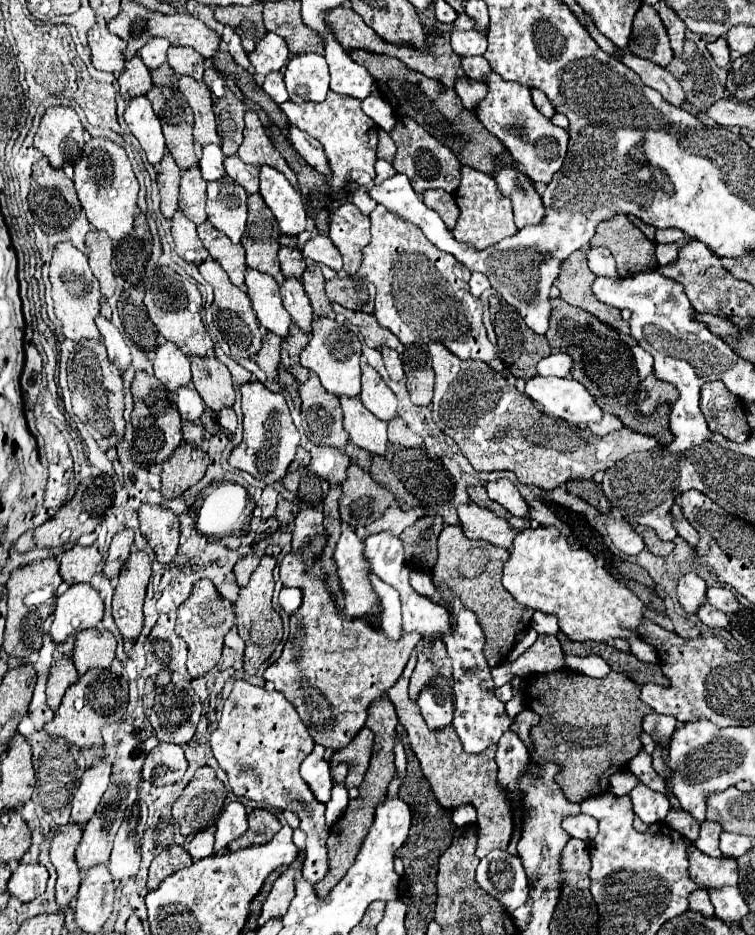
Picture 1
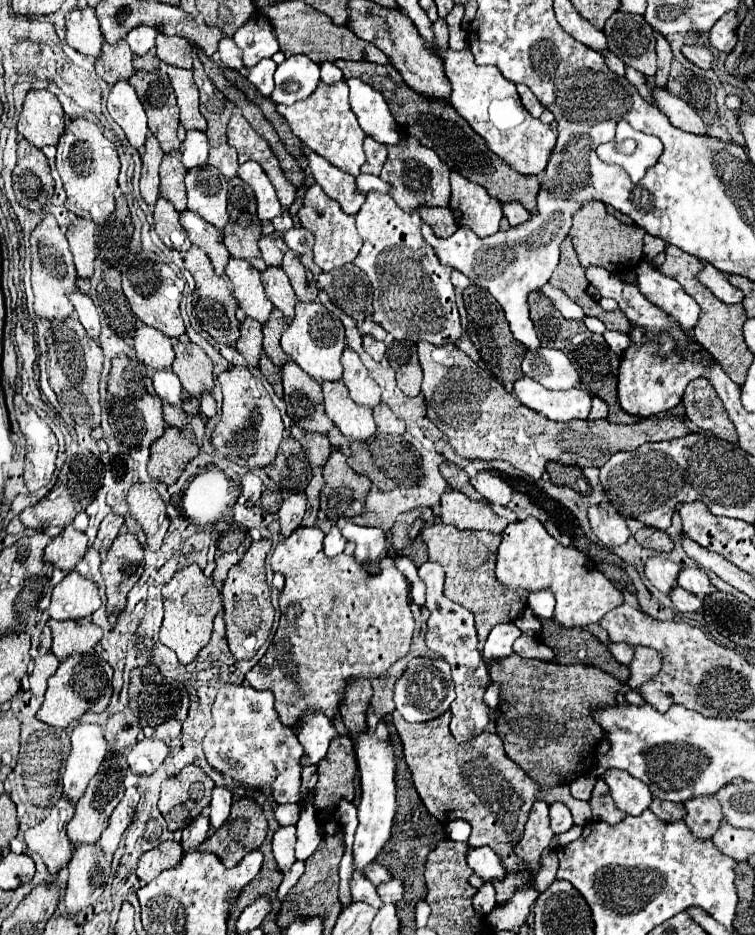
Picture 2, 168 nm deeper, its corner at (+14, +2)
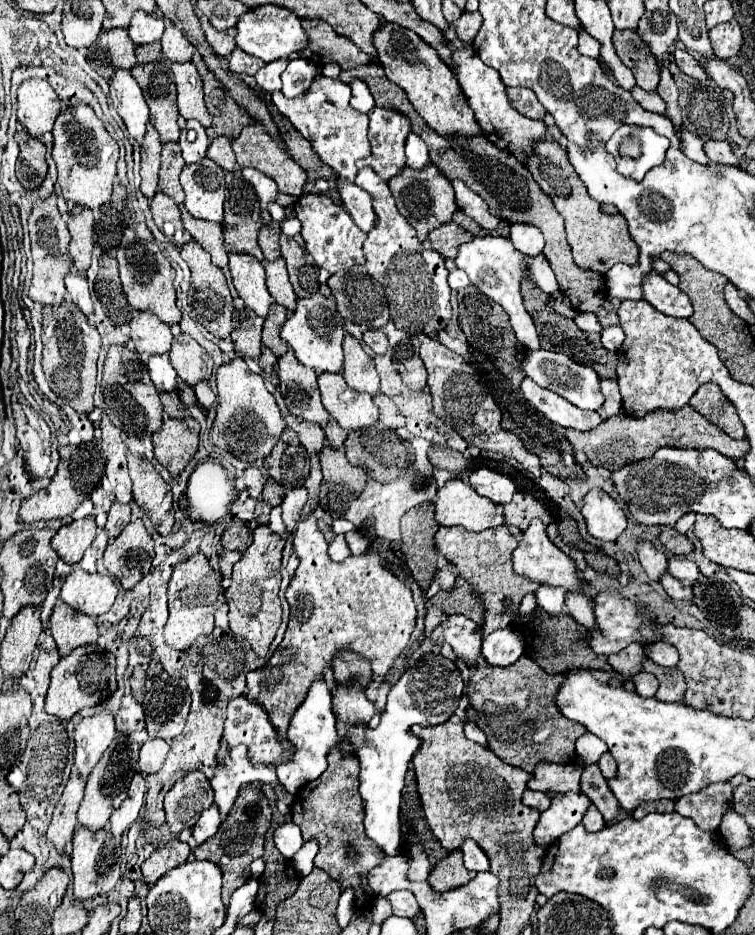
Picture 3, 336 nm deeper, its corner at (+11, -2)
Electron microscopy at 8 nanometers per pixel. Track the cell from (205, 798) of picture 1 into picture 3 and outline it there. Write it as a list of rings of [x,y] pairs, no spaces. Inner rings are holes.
[[[200,770],[178,780],[164,798],[164,812],[170,832],[178,836],[184,828],[192,828],[200,814],[212,806],[212,802],[214,794],[210,780]]]

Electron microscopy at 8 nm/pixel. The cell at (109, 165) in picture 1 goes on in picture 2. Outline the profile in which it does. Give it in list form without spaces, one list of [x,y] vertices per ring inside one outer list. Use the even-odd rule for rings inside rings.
[[[75,118],[65,126],[65,132],[59,138],[57,144],[57,158],[55,166],[59,170],[67,200],[67,210],[75,212],[81,218],[89,218],[97,224],[103,224],[109,214],[115,210],[115,188],[117,188],[117,176],[119,176],[119,156],[109,142],[101,128],[87,120],[87,118]]]

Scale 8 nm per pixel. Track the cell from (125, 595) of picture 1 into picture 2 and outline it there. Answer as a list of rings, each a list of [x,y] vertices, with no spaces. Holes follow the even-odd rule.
[[[121,532],[101,562],[101,574],[107,588],[107,612],[121,614],[127,592],[141,578],[145,566],[143,546],[133,532]]]

